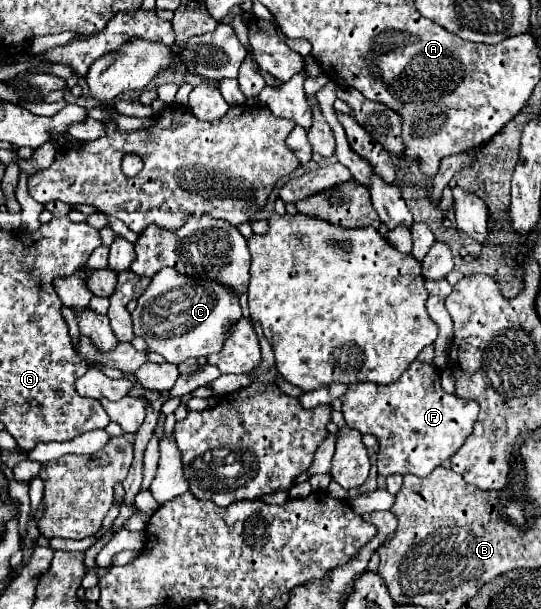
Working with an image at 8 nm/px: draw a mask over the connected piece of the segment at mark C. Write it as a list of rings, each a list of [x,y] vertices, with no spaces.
[[[162,268],[146,288],[146,292],[138,298],[138,306],[132,312],[134,334],[146,338],[148,348],[162,354],[170,364],[180,364],[192,356],[210,356],[224,348],[224,342],[230,336],[230,326],[242,318],[242,308],[236,292],[216,280],[194,280],[190,276],[182,276],[174,268]]]

